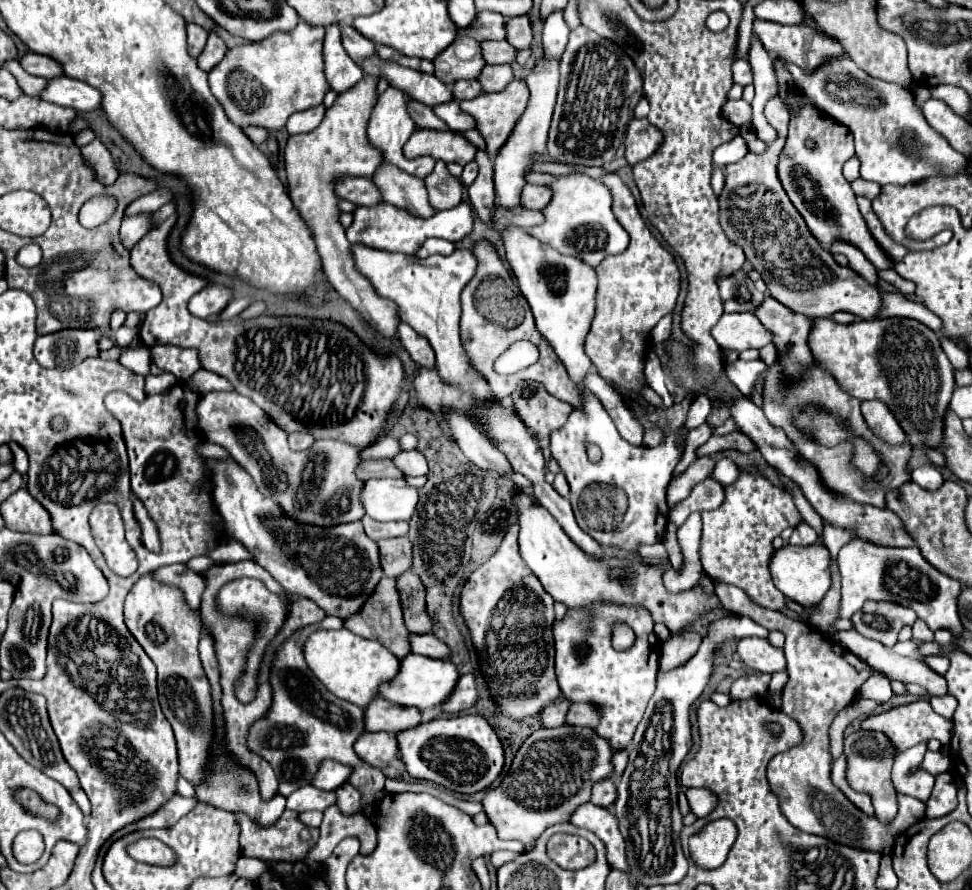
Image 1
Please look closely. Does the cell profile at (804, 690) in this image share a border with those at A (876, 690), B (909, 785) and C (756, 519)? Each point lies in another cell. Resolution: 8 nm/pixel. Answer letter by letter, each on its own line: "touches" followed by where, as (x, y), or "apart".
A: touches (864, 683)
B: touches (912, 796)
C: touches (746, 594)

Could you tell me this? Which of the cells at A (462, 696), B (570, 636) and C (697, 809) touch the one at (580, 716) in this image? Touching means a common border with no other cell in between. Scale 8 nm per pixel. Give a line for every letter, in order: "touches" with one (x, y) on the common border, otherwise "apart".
A: apart
B: touches (593, 707)
C: apart

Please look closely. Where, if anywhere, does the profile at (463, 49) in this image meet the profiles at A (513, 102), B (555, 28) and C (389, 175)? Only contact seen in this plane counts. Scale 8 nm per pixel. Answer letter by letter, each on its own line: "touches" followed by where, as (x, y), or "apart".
A: apart
B: apart
C: apart

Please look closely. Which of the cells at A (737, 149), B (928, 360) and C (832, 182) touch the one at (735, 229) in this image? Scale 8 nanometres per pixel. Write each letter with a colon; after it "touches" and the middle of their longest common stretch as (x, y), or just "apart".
A: touches (737, 160)
B: touches (821, 317)
C: touches (782, 185)

